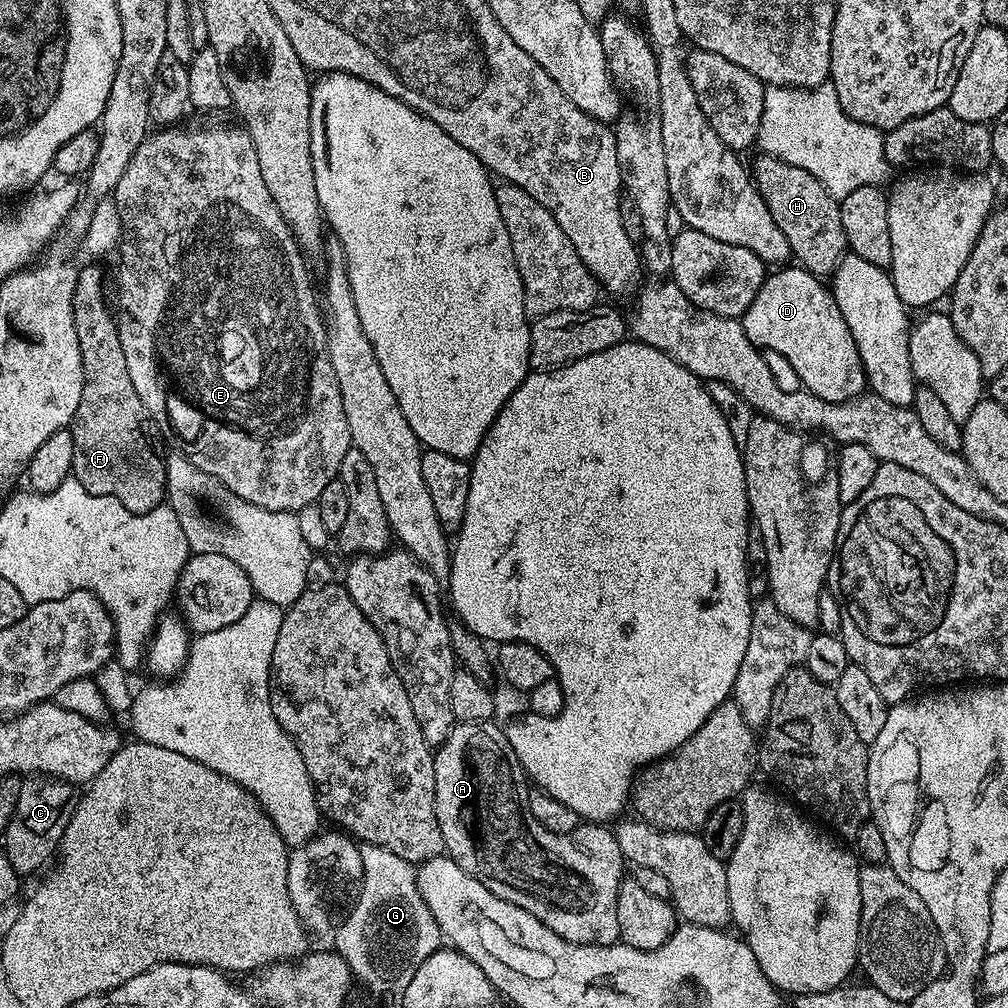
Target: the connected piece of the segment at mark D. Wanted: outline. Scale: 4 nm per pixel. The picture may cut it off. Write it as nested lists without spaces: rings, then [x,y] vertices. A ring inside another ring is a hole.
[[[784,266],[773,272],[776,273],[765,279],[754,302],[744,311],[746,338],[756,348],[777,352],[804,383],[801,385],[826,402],[846,402],[865,395],[862,358],[831,287],[799,266]]]

